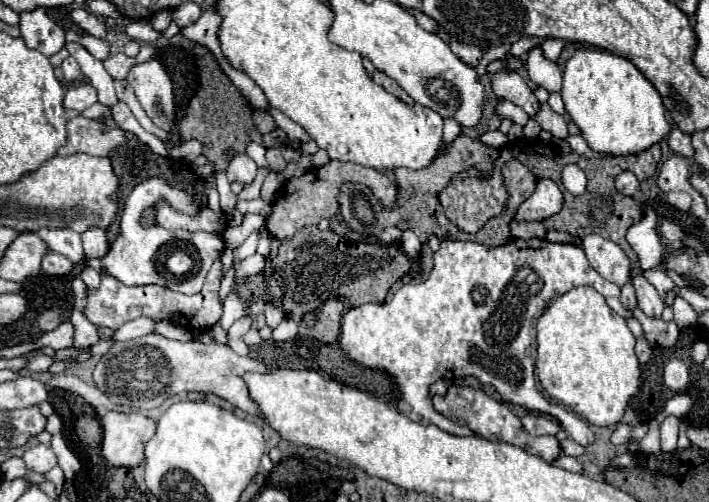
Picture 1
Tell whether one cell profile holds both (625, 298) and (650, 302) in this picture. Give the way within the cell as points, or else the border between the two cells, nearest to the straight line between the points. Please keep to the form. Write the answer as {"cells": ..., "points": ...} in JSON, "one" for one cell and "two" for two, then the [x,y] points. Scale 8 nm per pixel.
{"cells":"two","points":[[630,281],[634,285],[634,290],[636,290],[638,306]]}

